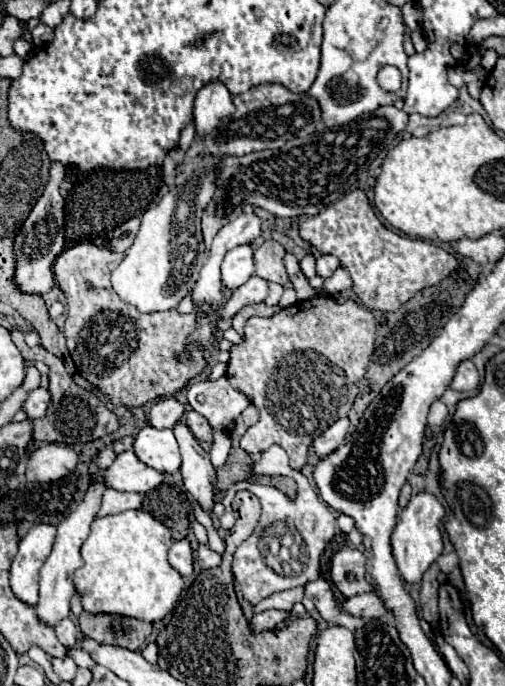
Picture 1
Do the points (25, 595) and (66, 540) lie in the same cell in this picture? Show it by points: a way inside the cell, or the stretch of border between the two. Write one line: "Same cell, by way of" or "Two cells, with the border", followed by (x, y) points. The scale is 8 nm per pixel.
Two cells, with the border (36, 606), (40, 597), (38, 584), (40, 579), (40, 570), (41, 567), (45, 564), (47, 557), (49, 557), (50, 552), (52, 551), (58, 526)

